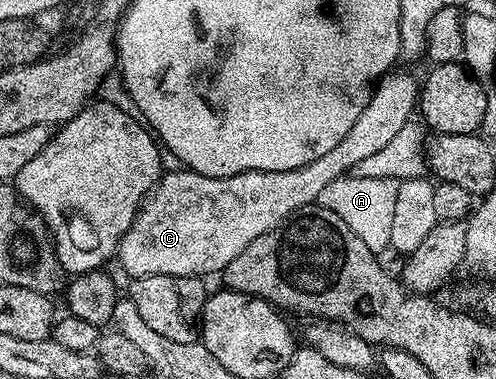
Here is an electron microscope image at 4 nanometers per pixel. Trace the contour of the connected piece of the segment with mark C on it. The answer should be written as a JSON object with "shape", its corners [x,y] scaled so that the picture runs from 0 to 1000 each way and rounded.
{"shape":[[[784,190],[758,219],[750,243],[746,274],[730,285],[730,306],[714,325],[714,338],[698,348],[690,380],[665,391],[657,412],[633,422],[599,449],[506,449],[494,459],[474,459],[454,470],[425,470],[413,459],[401,459],[377,443],[353,443],[329,462],[321,483],[306,501],[304,512],[290,525],[290,538],[274,565],[270,591],[260,602],[254,623],[242,636],[238,683],[242,702],[266,734],[284,734],[304,723],[333,723],[335,728],[421,728],[419,723],[442,726],[504,644],[504,633],[520,633],[546,607],[563,607],[565,596],[583,570],[601,554],[613,554],[619,544],[639,530],[643,509],[657,485],[669,475],[716,451],[738,412],[778,391],[786,369],[802,354],[819,325],[833,309],[843,280],[849,219],[839,216],[831,195],[815,190]]]}

